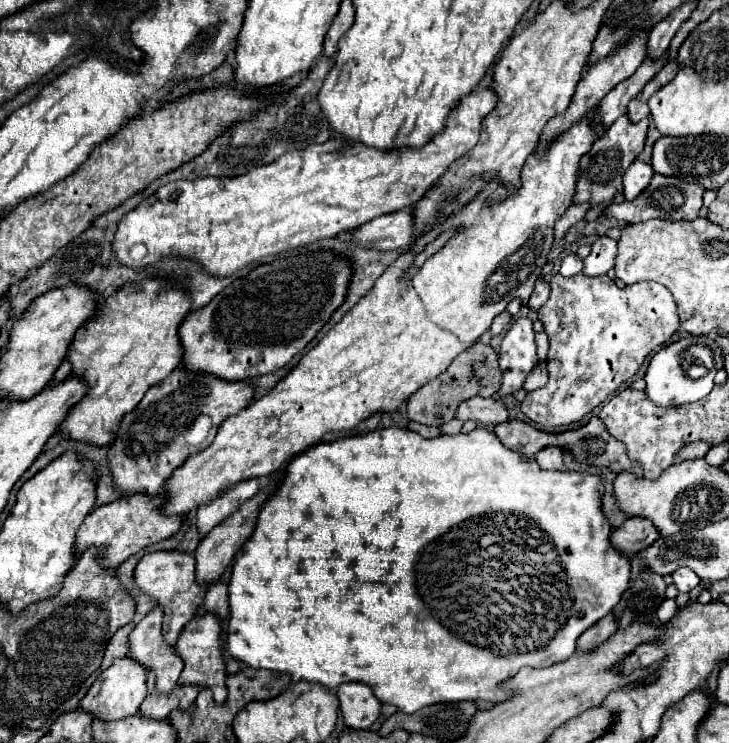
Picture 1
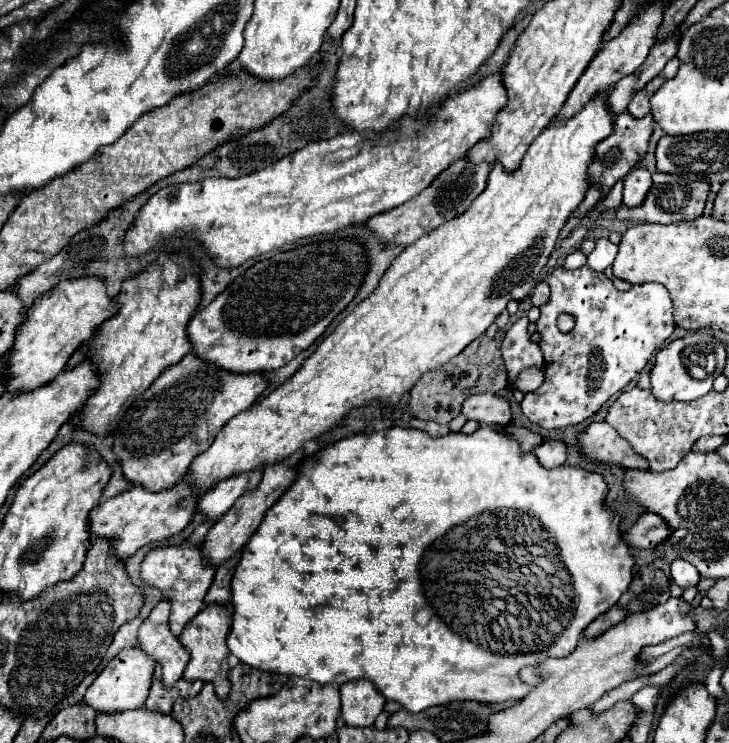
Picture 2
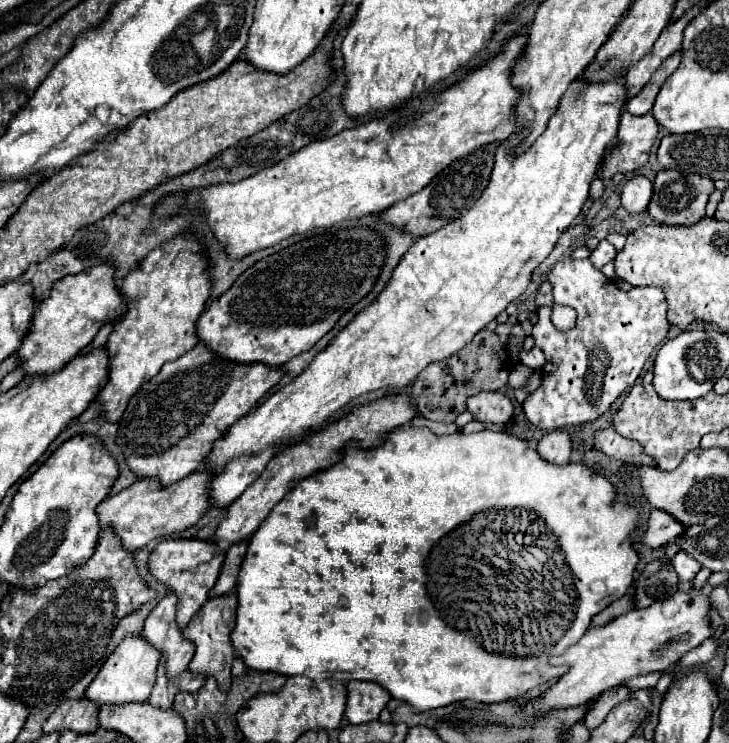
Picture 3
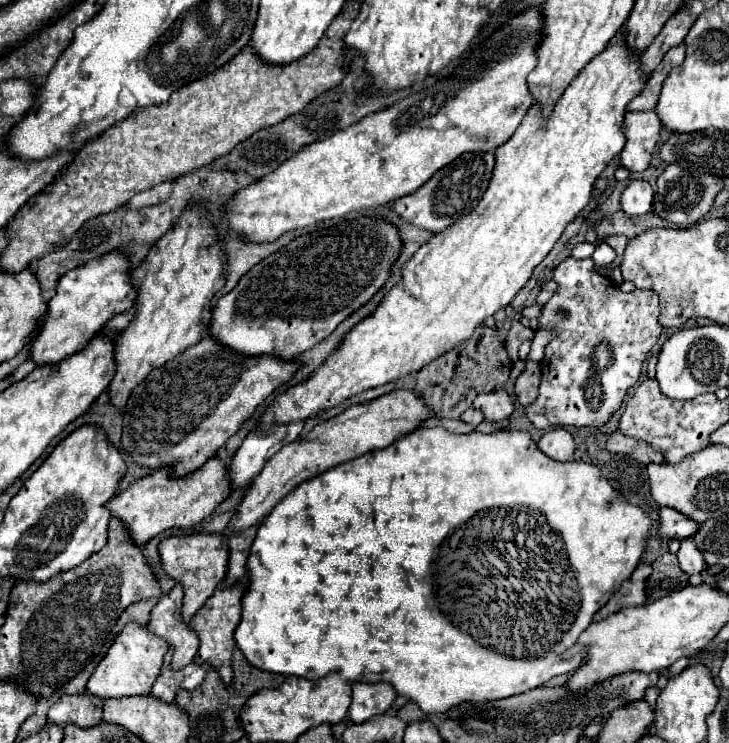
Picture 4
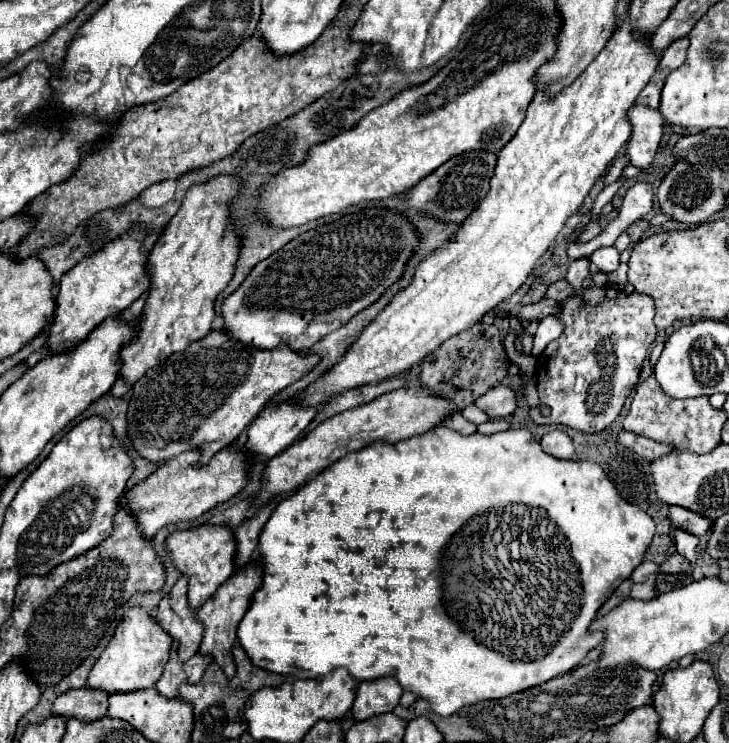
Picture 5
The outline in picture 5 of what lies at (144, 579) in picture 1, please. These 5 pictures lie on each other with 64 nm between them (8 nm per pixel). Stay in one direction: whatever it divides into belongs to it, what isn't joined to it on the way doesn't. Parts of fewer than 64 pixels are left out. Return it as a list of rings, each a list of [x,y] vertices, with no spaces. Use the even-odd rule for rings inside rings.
[[[198,526],[182,532],[174,532],[166,540],[166,548],[176,564],[176,568],[190,580],[188,584],[188,602],[194,610],[198,610],[226,578],[232,576],[236,568],[236,538],[228,526]]]

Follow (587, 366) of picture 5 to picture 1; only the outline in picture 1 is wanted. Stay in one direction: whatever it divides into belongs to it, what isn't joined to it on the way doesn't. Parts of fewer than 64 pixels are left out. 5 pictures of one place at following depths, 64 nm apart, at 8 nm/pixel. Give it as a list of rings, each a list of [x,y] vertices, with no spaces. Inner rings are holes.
[[[554,274],[550,278],[550,298],[538,310],[544,332],[548,334],[548,384],[540,390],[528,392],[522,402],[522,412],[542,426],[566,426],[582,420],[602,400],[614,394],[626,384],[644,364],[644,360],[664,346],[670,336],[678,330],[678,312],[672,294],[658,282],[638,282],[626,288],[618,288],[614,280],[604,276],[582,276],[564,278]]]

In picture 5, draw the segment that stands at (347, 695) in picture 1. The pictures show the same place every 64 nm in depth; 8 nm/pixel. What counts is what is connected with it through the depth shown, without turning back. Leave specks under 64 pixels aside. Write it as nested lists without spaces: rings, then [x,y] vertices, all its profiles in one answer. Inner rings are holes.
[[[390,676],[380,680],[368,680],[358,686],[358,694],[352,706],[352,714],[356,720],[366,720],[378,714],[392,712],[402,696],[400,684],[392,680]]]

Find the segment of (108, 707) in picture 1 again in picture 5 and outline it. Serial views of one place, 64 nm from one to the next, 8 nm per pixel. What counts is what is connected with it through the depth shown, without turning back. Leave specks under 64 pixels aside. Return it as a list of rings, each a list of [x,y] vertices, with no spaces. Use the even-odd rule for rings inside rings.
[[[130,608],[124,614],[124,618],[118,622],[112,640],[108,642],[108,648],[100,654],[100,660],[96,660],[96,664],[92,666],[92,672],[88,676],[88,686],[106,690],[108,694],[152,688],[164,672],[170,648],[172,648],[172,636],[168,636],[162,630],[158,620],[142,608]]]

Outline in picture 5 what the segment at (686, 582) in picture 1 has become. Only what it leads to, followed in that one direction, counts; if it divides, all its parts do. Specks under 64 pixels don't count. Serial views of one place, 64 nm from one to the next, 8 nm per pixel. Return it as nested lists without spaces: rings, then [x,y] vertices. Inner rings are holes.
[[[674,528],[674,542],[676,542],[678,552],[680,552],[692,566],[696,566],[696,548],[698,548],[698,544],[700,544],[700,538],[698,538],[698,536],[692,536],[690,532],[684,532],[684,530]]]

